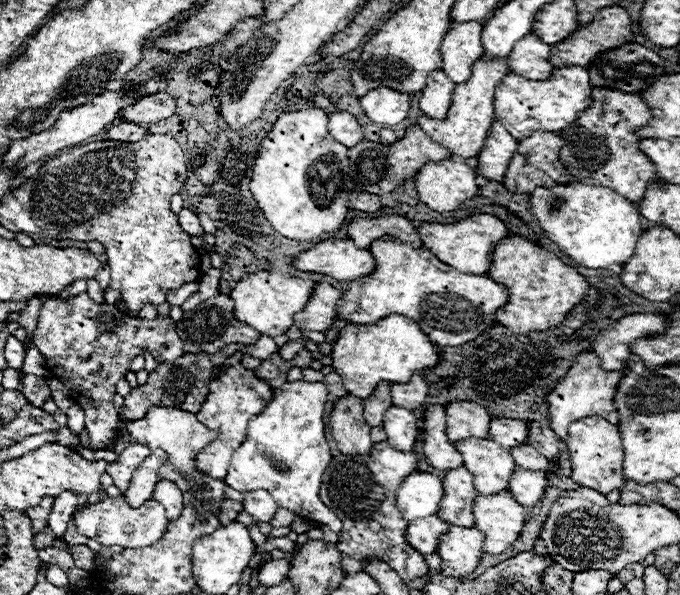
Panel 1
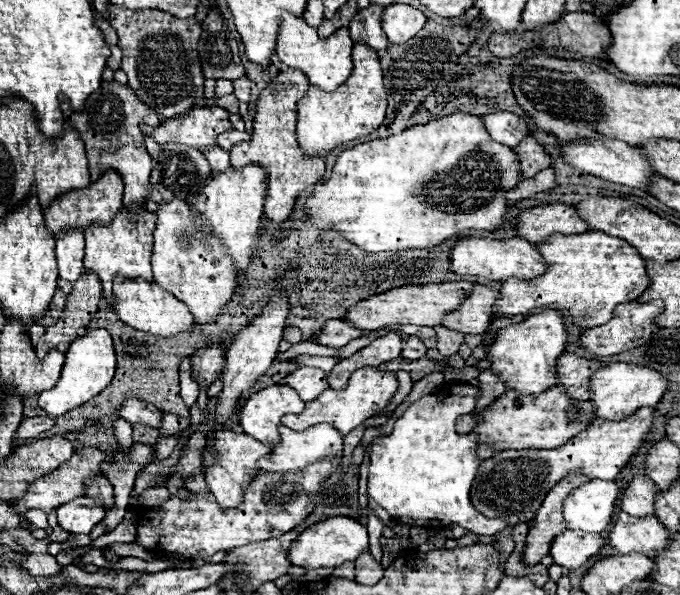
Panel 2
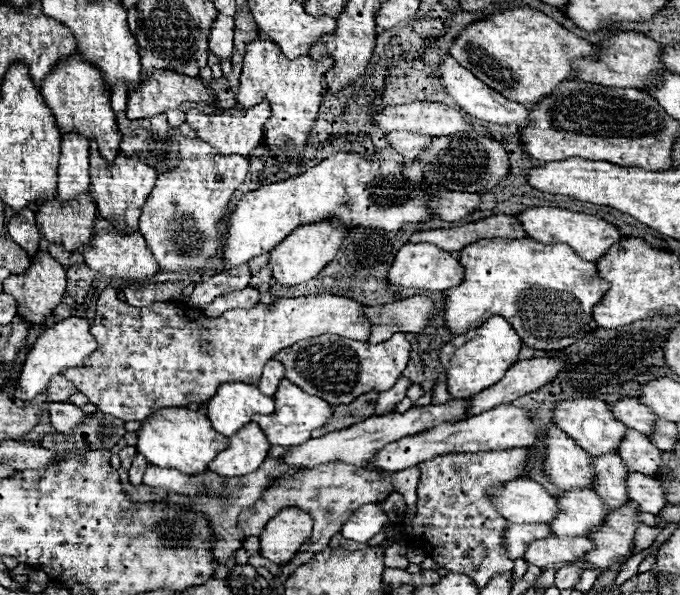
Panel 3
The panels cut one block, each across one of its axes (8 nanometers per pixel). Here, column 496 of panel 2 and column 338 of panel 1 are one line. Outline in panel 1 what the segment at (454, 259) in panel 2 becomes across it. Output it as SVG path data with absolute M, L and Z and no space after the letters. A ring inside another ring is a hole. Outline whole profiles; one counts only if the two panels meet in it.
M350 238L344 240L322 240L314 244L310 250L296 254L292 266L302 272L318 272L332 276L336 280L352 282L360 276L368 276L374 272L376 262L368 250L360 250L354 246ZM340 242L340 244L332 244Z

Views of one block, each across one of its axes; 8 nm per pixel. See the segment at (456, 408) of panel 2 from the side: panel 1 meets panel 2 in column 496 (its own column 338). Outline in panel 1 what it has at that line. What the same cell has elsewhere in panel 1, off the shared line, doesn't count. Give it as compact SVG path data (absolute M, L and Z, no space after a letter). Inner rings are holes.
M284 382L264 412L256 414L248 422L248 432L240 448L236 448L230 468L226 474L226 484L240 492L266 490L274 496L278 508L286 508L296 516L320 522L332 532L342 530L342 522L326 508L318 496L320 480L328 468L332 454L324 436L324 404L328 398L328 388L322 382Z

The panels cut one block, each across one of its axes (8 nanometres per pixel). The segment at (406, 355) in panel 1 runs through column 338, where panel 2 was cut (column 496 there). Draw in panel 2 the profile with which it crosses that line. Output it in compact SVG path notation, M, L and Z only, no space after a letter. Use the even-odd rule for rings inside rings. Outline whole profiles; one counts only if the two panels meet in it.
M544 310L538 314L528 316L522 322L510 324L506 328L500 328L496 338L490 346L486 346L490 372L500 376L502 384L508 390L520 392L520 394L540 394L552 386L556 386L556 372L554 364L564 354L564 348L568 344L568 334L564 328L564 318L560 312Z

